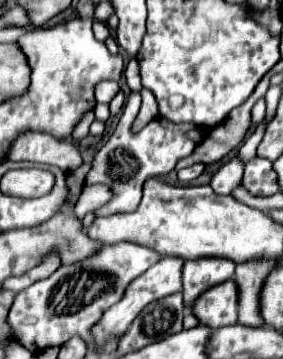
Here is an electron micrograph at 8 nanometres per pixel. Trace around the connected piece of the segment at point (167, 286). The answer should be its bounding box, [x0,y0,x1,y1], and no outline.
[92,258,184,342]

